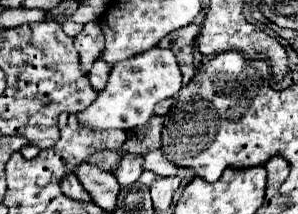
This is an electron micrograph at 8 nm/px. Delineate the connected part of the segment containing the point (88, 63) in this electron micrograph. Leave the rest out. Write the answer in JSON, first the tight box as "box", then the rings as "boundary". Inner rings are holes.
{"box":[74,22,104,74],"boundary":[[[88,22],[84,26],[84,30],[74,38],[74,44],[80,52],[80,66],[82,66],[82,72],[88,74],[94,60],[100,56],[102,48],[104,48],[104,34],[98,26],[98,22]]]}

